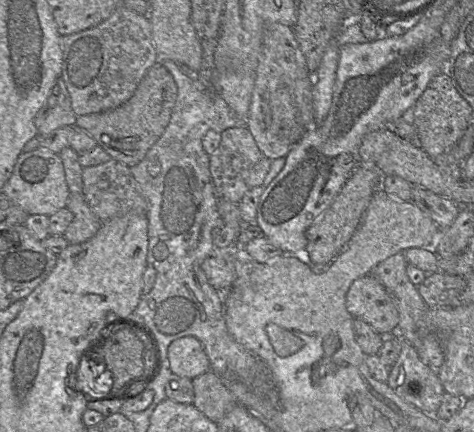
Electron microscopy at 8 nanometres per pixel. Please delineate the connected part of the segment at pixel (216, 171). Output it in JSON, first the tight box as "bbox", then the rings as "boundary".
{"bbox":[209,127,272,204],"boundary":[[[247,127],[230,128],[221,133],[217,150],[210,155],[209,169],[216,198],[238,204],[251,189],[261,186],[269,172],[272,161],[258,148]]]}

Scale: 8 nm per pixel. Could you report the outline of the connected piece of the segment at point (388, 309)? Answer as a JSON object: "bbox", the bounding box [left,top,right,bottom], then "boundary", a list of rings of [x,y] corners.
{"bbox":[346,273,397,336],"boundary":[[[372,273],[353,281],[346,295],[346,308],[354,318],[363,320],[382,336],[397,333],[396,304]]]}

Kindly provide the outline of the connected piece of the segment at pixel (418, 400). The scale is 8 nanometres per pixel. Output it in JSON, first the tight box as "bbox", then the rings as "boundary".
{"bbox":[386,340,445,415],"boundary":[[[404,340],[386,383],[407,403],[432,415],[436,415],[445,393],[437,371],[425,364],[416,348]]]}

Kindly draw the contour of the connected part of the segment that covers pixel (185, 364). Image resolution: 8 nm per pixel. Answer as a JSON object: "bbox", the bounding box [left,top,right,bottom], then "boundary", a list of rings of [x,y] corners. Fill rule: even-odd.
{"bbox":[167,336,210,379],"boundary":[[[193,336],[178,338],[169,345],[167,363],[174,375],[189,379],[210,370],[203,345]]]}

